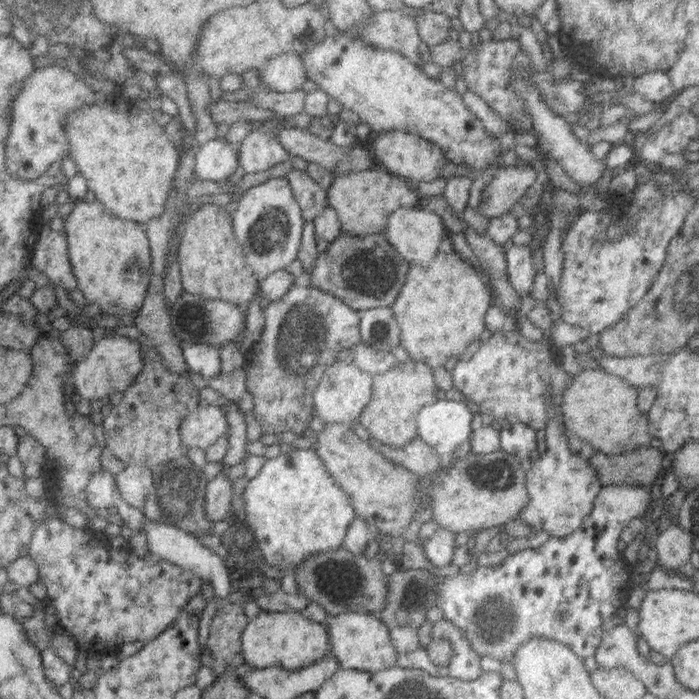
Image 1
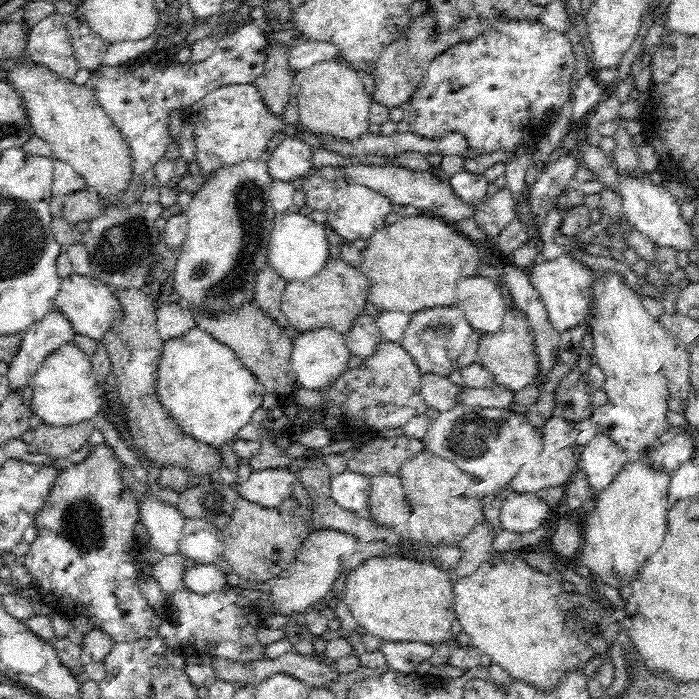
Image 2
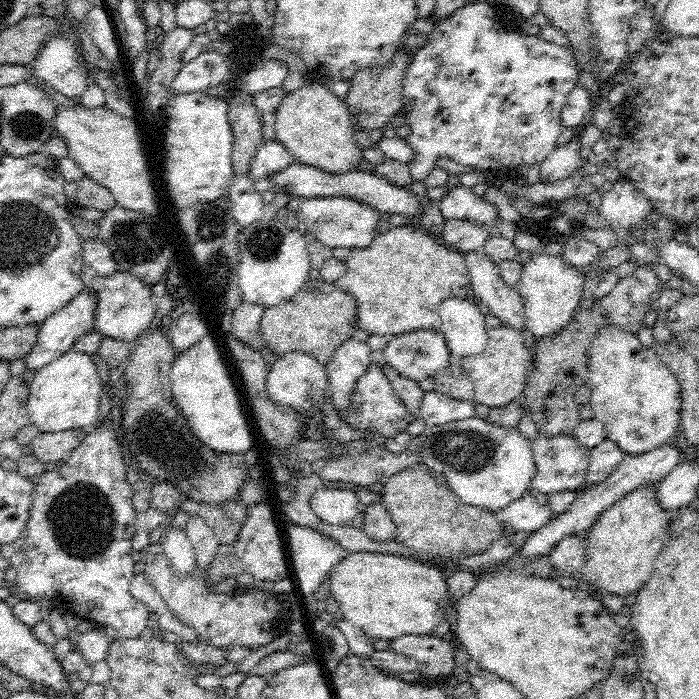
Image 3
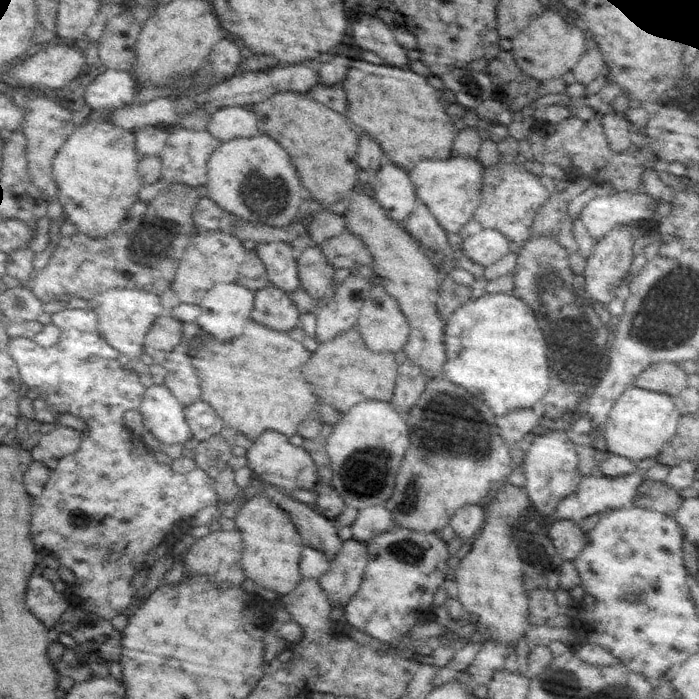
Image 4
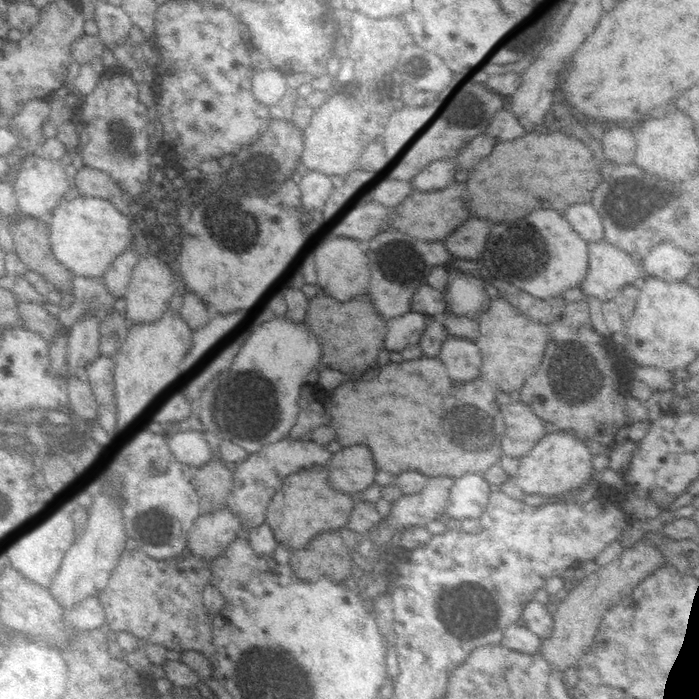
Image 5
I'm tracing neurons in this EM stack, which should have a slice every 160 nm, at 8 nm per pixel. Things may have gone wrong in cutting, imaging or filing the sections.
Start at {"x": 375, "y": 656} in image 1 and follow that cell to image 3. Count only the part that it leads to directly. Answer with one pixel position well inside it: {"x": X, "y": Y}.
{"x": 123, "y": 309}

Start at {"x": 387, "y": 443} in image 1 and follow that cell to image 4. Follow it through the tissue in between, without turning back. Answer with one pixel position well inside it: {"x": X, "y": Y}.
{"x": 344, "y": 372}

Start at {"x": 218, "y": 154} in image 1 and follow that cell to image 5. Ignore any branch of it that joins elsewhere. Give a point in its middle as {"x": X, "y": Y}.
{"x": 584, "y": 219}

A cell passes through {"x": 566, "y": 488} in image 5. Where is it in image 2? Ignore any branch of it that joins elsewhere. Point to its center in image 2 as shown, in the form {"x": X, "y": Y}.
{"x": 563, "y": 286}

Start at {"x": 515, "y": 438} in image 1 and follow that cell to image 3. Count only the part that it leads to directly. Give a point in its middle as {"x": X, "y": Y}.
{"x": 270, "y": 159}

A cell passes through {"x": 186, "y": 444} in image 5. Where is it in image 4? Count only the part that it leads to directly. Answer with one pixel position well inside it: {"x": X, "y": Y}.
{"x": 369, "y": 522}

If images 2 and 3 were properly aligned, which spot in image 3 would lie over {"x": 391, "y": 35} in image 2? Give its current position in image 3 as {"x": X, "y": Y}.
{"x": 371, "y": 44}

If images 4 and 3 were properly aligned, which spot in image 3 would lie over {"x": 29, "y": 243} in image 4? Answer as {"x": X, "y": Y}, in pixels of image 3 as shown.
{"x": 677, "y": 321}

